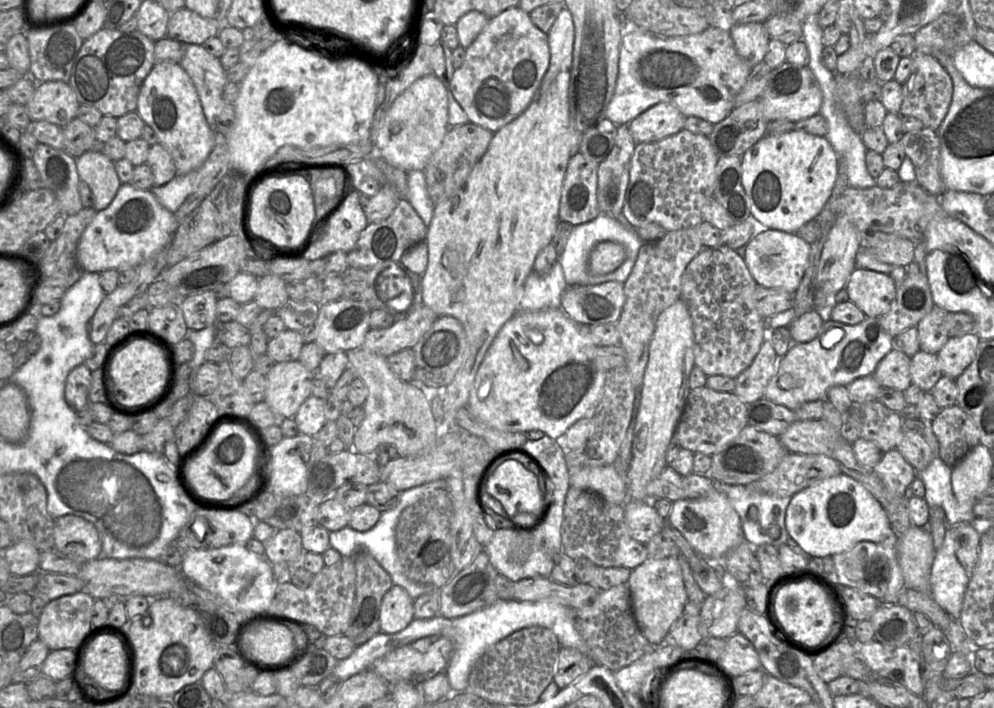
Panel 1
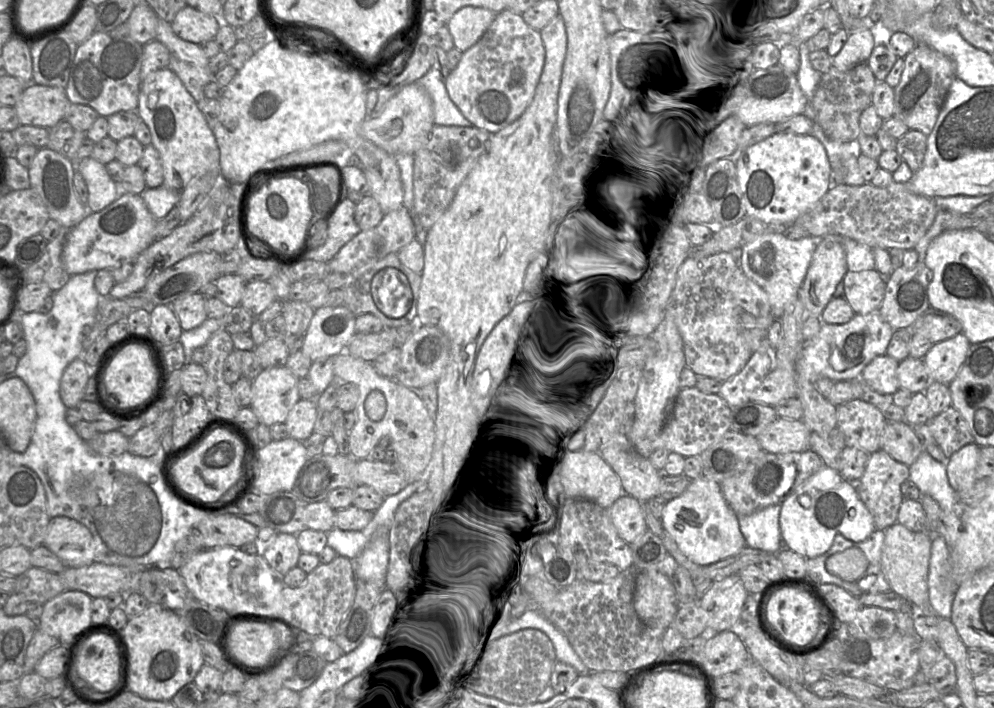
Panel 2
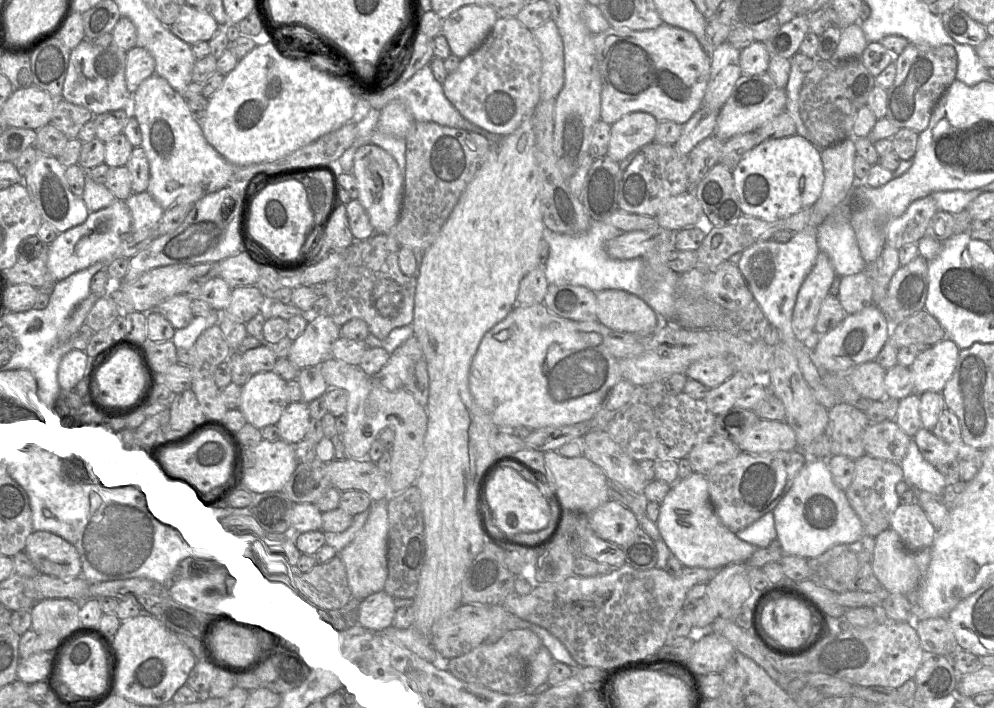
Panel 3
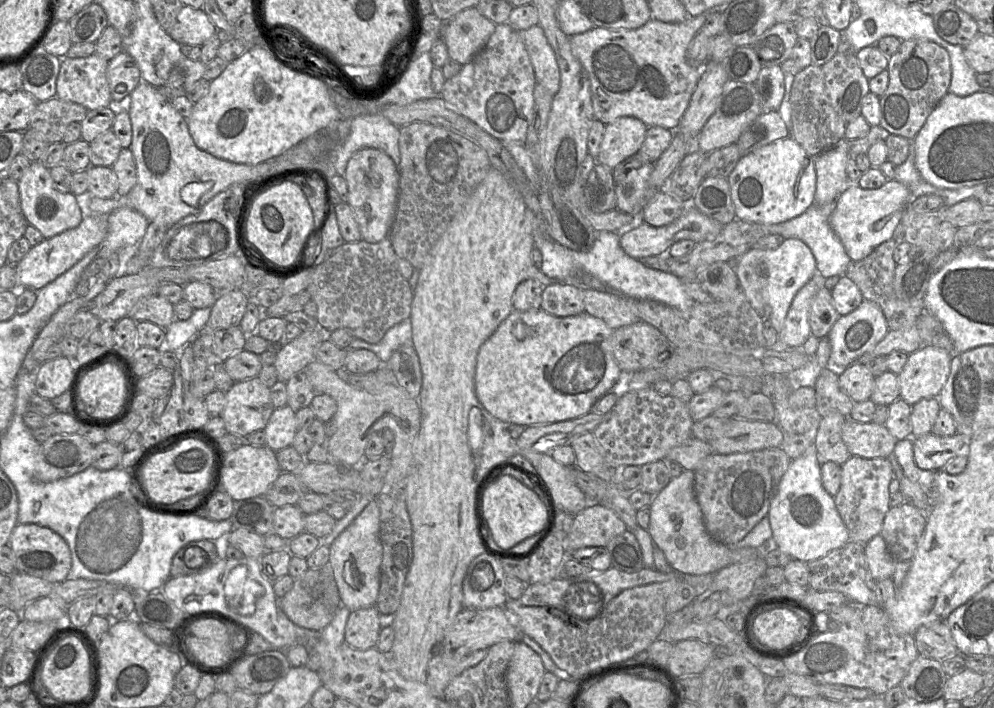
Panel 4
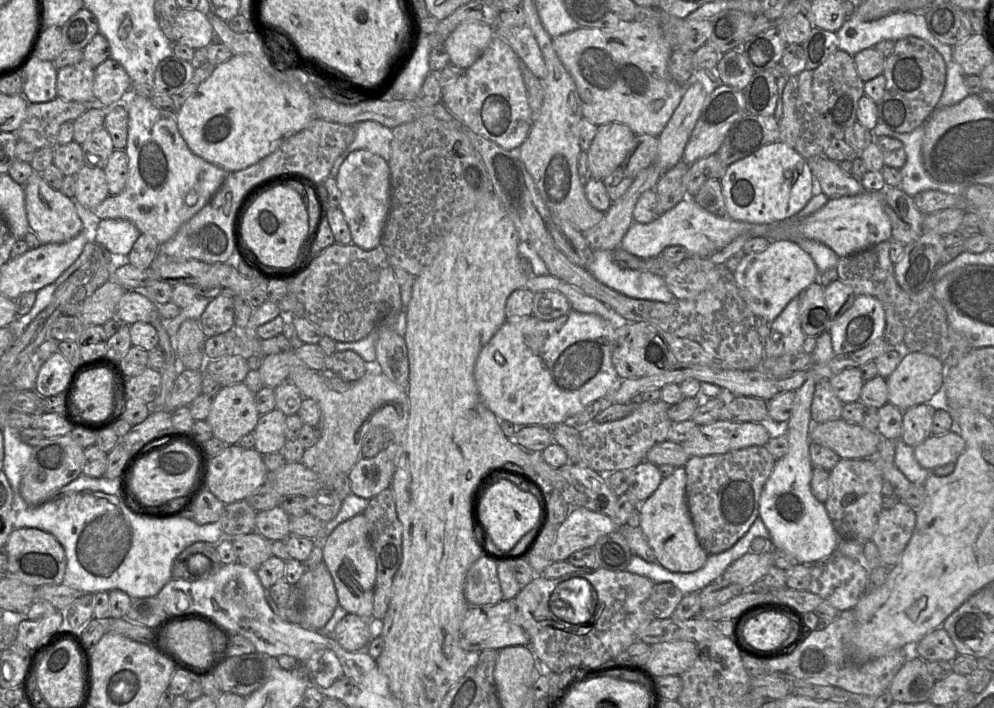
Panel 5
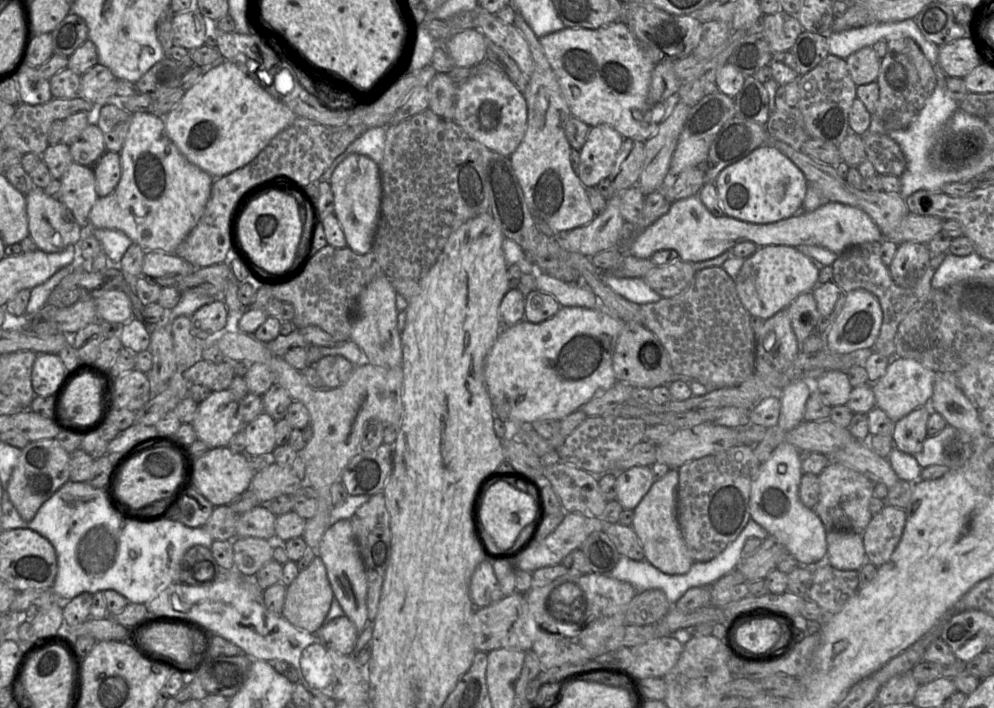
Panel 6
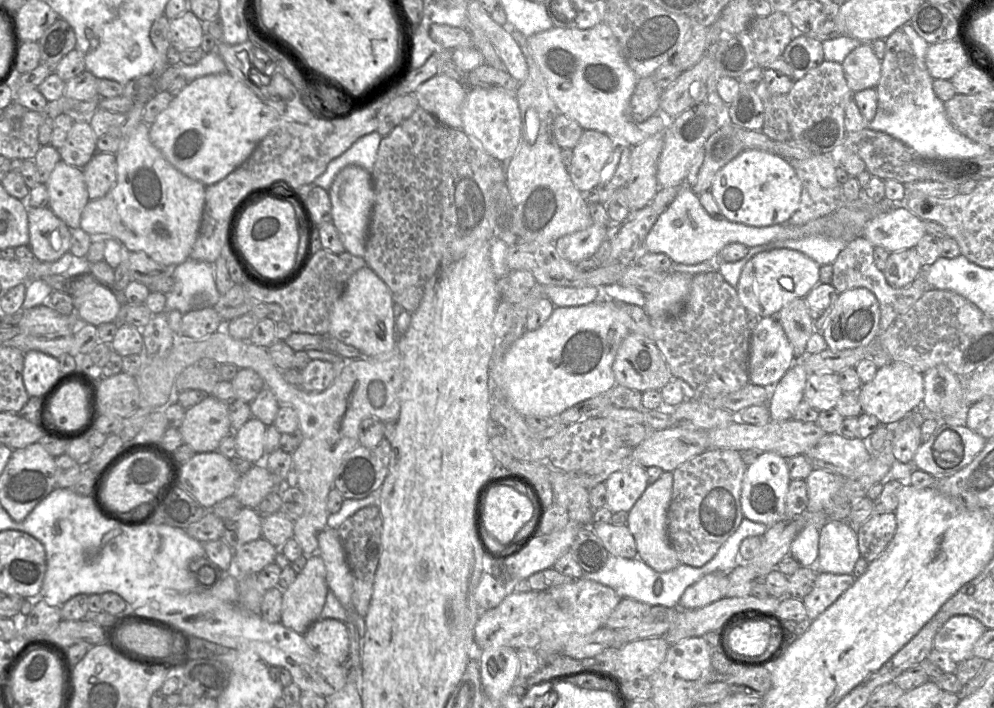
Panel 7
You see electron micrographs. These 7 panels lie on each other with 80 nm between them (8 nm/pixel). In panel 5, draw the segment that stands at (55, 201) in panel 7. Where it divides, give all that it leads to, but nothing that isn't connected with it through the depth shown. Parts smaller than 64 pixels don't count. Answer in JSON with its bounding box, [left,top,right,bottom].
[72,165,109,210]

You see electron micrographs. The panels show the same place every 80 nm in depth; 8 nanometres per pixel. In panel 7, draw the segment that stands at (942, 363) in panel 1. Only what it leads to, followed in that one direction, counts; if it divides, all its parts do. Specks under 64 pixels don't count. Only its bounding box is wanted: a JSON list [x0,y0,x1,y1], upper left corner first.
[857,361,924,425]

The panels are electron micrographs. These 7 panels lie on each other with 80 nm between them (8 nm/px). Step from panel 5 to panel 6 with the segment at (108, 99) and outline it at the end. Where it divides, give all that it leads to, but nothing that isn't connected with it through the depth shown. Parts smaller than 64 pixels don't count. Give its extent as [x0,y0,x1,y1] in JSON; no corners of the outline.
[77,64,118,109]

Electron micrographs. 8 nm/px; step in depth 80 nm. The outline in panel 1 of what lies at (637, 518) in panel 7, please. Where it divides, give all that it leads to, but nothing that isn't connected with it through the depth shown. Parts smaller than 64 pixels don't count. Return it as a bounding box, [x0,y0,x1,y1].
[665,489,745,562]

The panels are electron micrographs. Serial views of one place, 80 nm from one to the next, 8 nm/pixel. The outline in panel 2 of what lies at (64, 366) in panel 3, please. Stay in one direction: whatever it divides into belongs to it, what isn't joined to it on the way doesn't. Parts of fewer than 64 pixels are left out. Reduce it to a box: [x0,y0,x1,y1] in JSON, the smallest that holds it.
[60,357,90,408]

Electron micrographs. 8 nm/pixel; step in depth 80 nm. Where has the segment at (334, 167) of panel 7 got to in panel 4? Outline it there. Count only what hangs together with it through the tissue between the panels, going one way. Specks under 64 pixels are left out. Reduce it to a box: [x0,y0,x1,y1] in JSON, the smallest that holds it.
[335,114,399,176]

